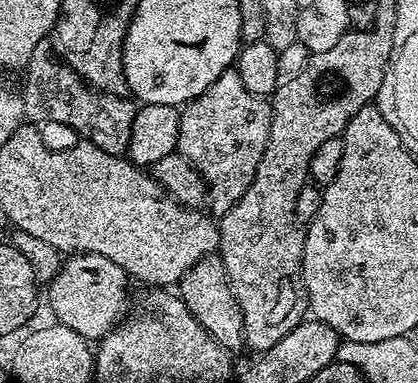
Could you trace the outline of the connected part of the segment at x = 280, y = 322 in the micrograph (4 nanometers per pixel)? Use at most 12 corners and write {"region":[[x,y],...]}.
{"region":[[350,29],[272,96],[218,251],[242,338],[307,318],[294,202],[312,153],[377,100],[394,30]]}

